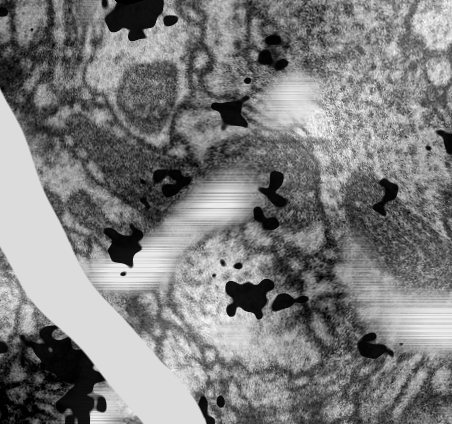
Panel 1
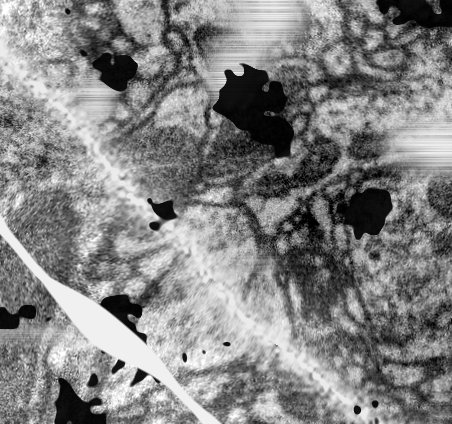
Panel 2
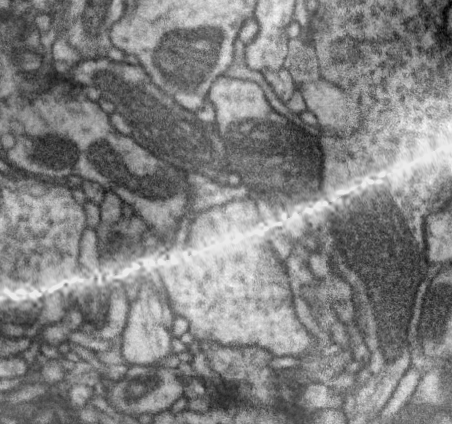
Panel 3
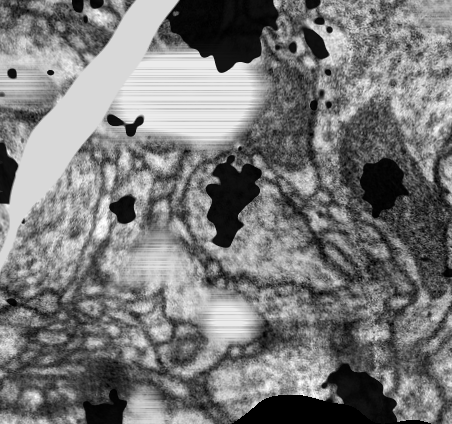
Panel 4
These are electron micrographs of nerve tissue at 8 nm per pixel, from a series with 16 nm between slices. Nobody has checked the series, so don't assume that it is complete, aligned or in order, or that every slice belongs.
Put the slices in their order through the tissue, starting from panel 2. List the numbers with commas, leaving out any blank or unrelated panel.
2, 3, 1, 4

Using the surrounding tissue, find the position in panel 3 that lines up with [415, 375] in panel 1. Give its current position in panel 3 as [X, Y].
[405, 381]

